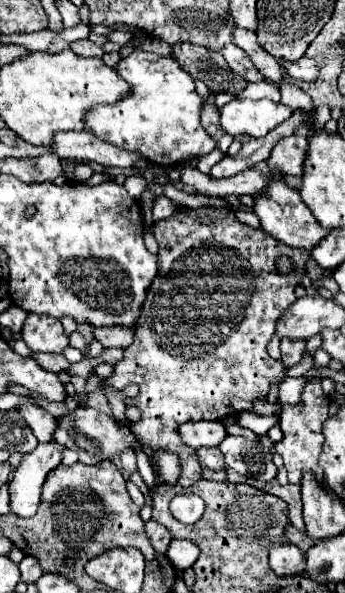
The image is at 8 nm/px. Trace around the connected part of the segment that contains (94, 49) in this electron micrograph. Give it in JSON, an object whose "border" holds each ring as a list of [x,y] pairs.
{"border":[[[88,39],[74,41],[74,43],[70,45],[70,49],[72,49],[76,55],[80,55],[80,57],[102,57],[102,55],[104,55],[102,47],[94,45],[94,43],[88,41]]]}

